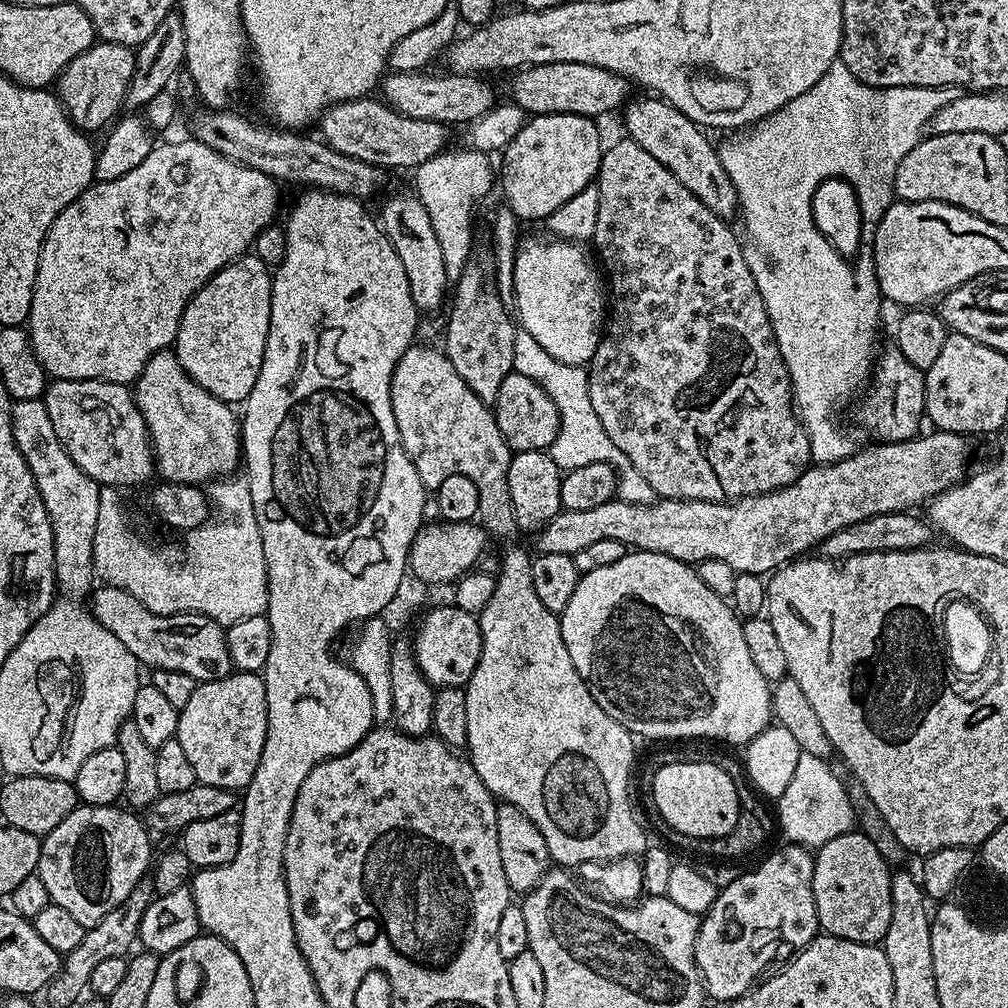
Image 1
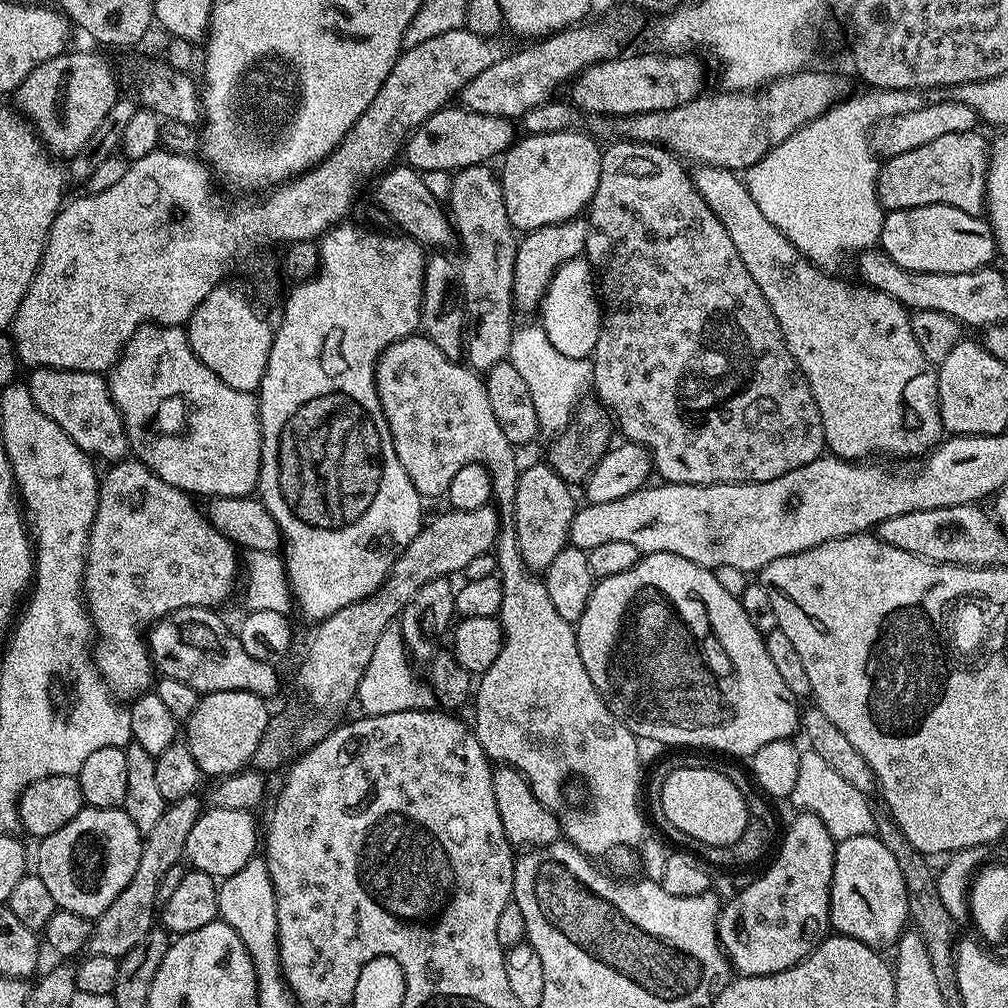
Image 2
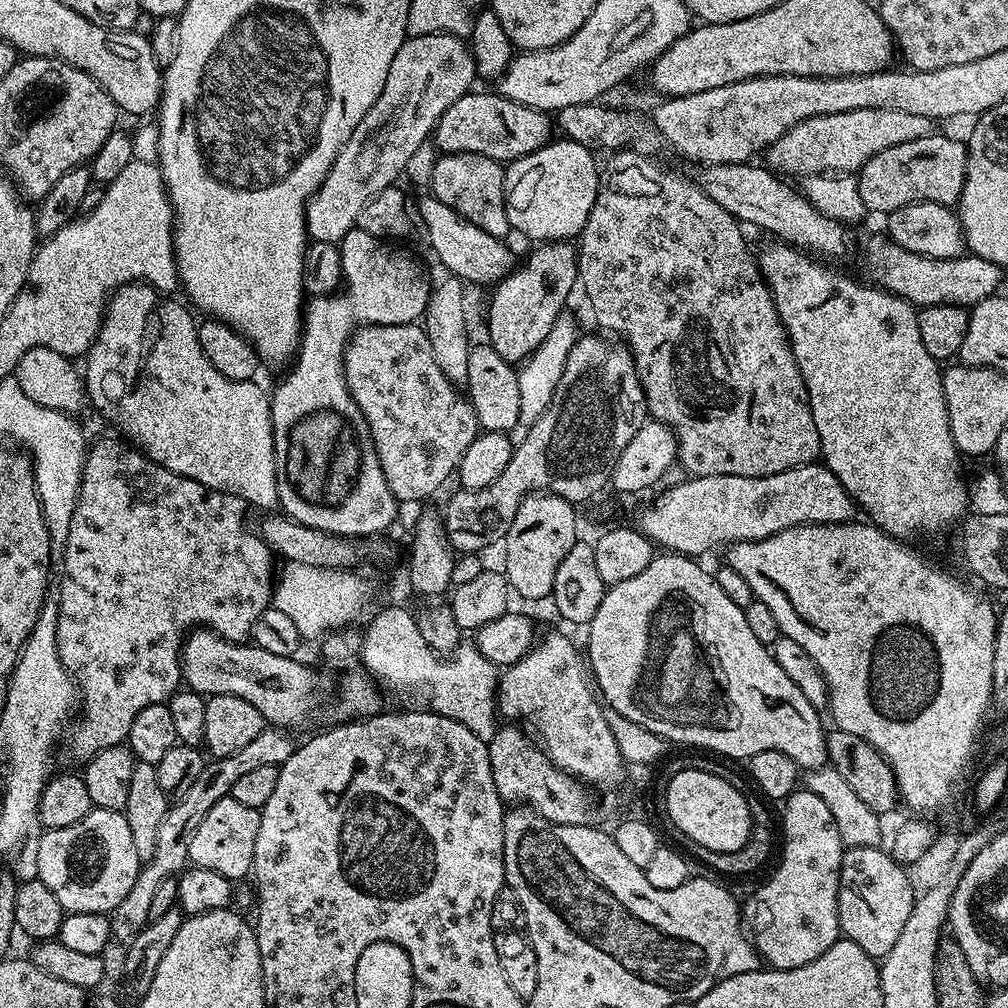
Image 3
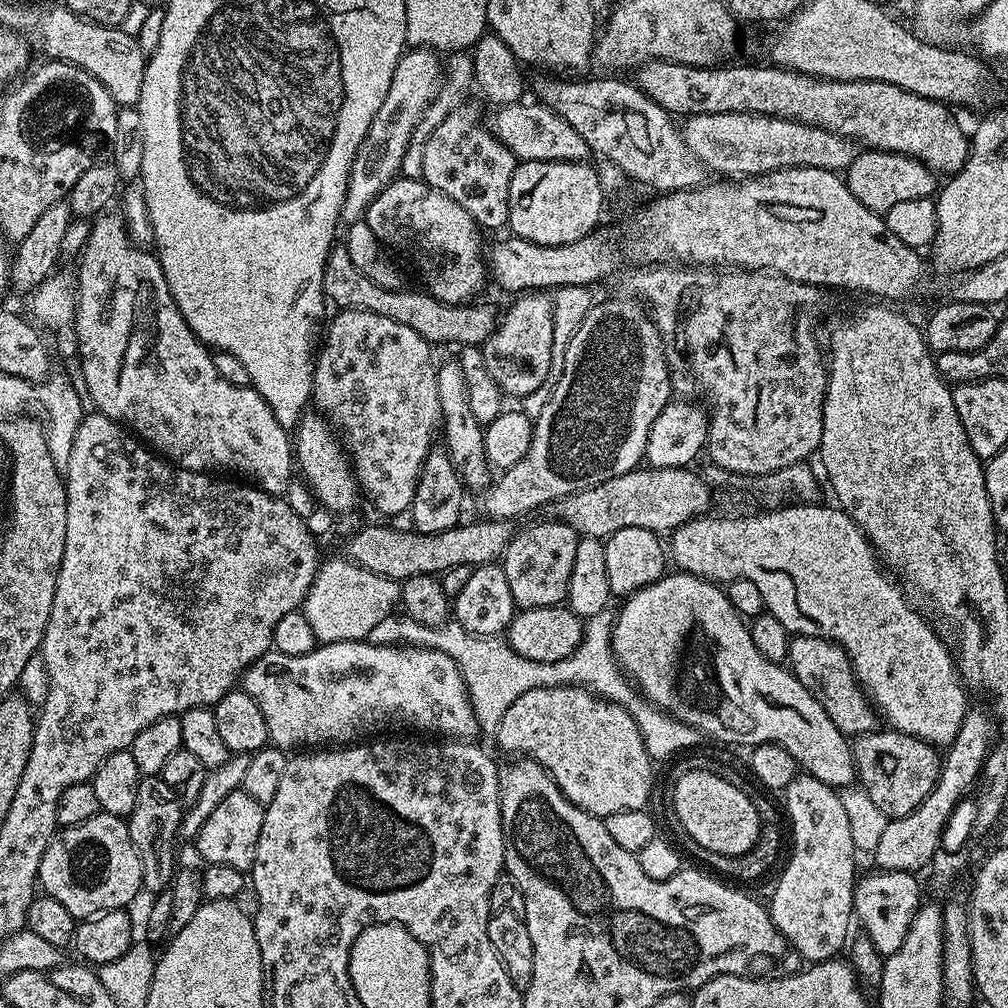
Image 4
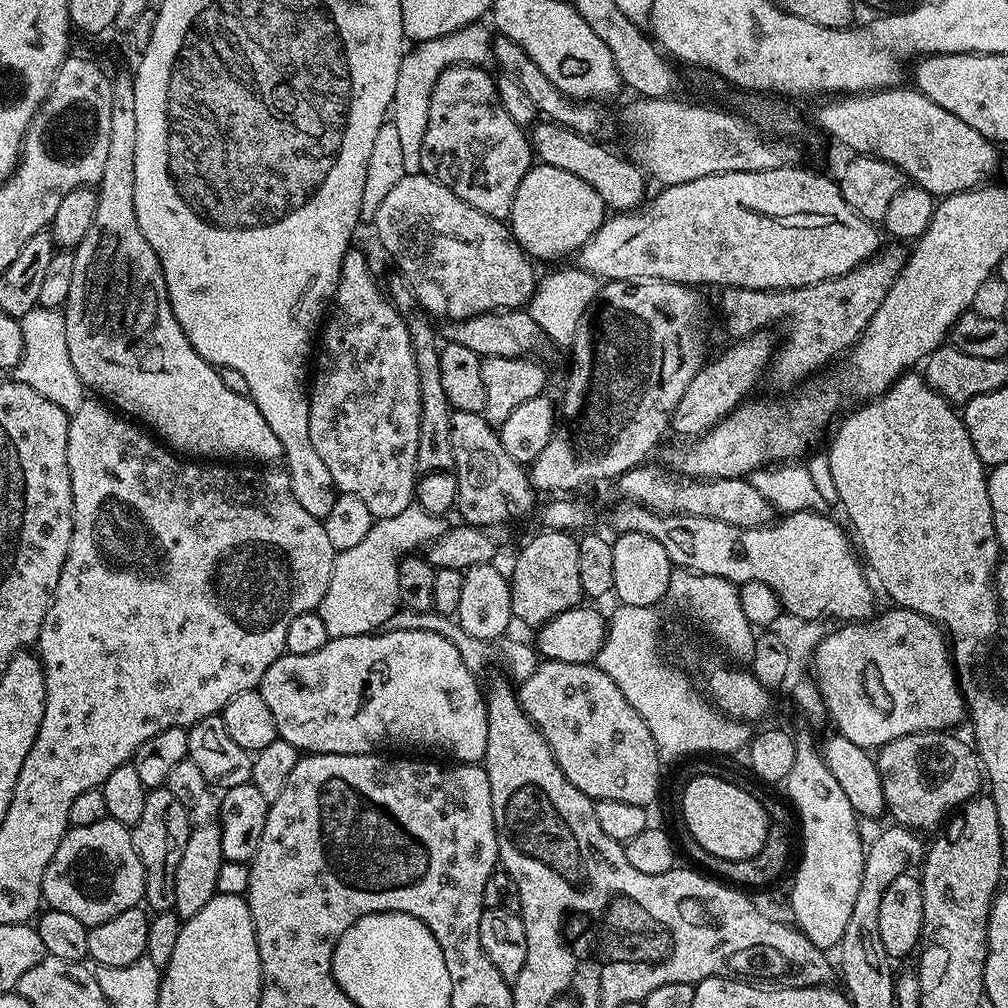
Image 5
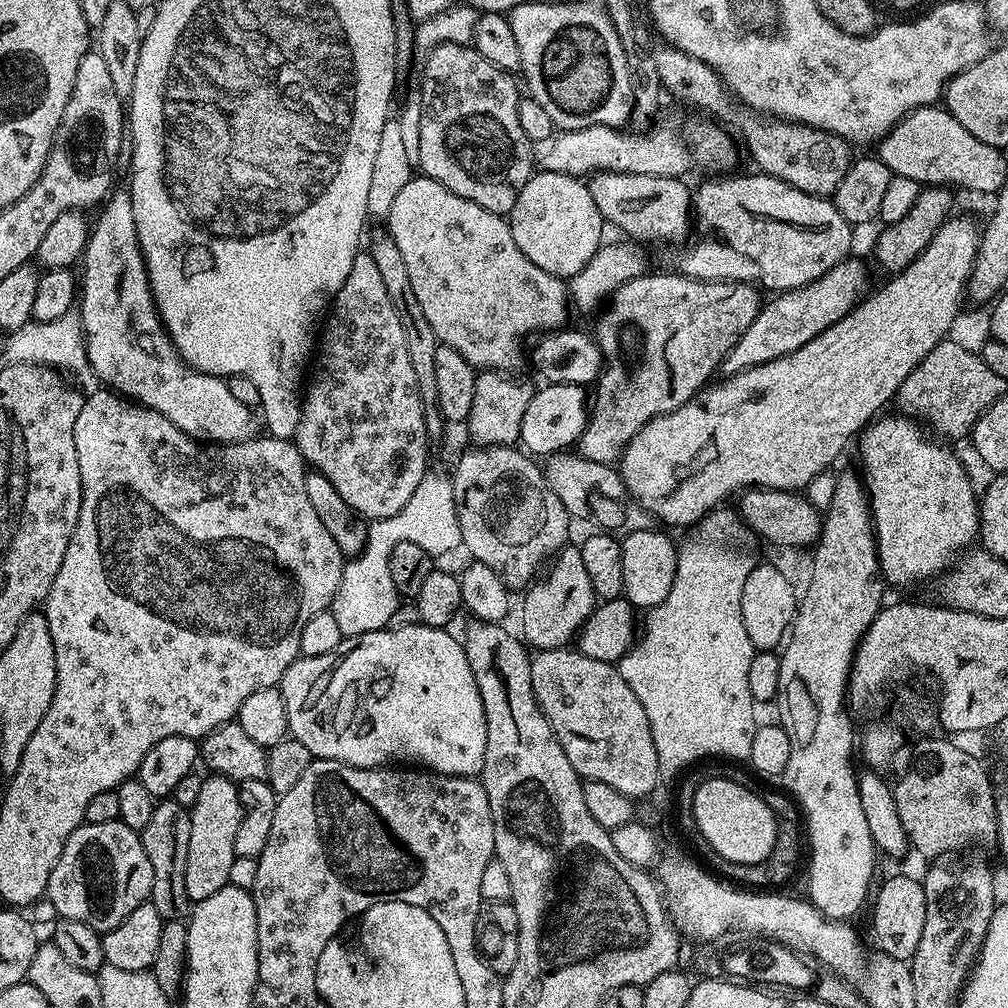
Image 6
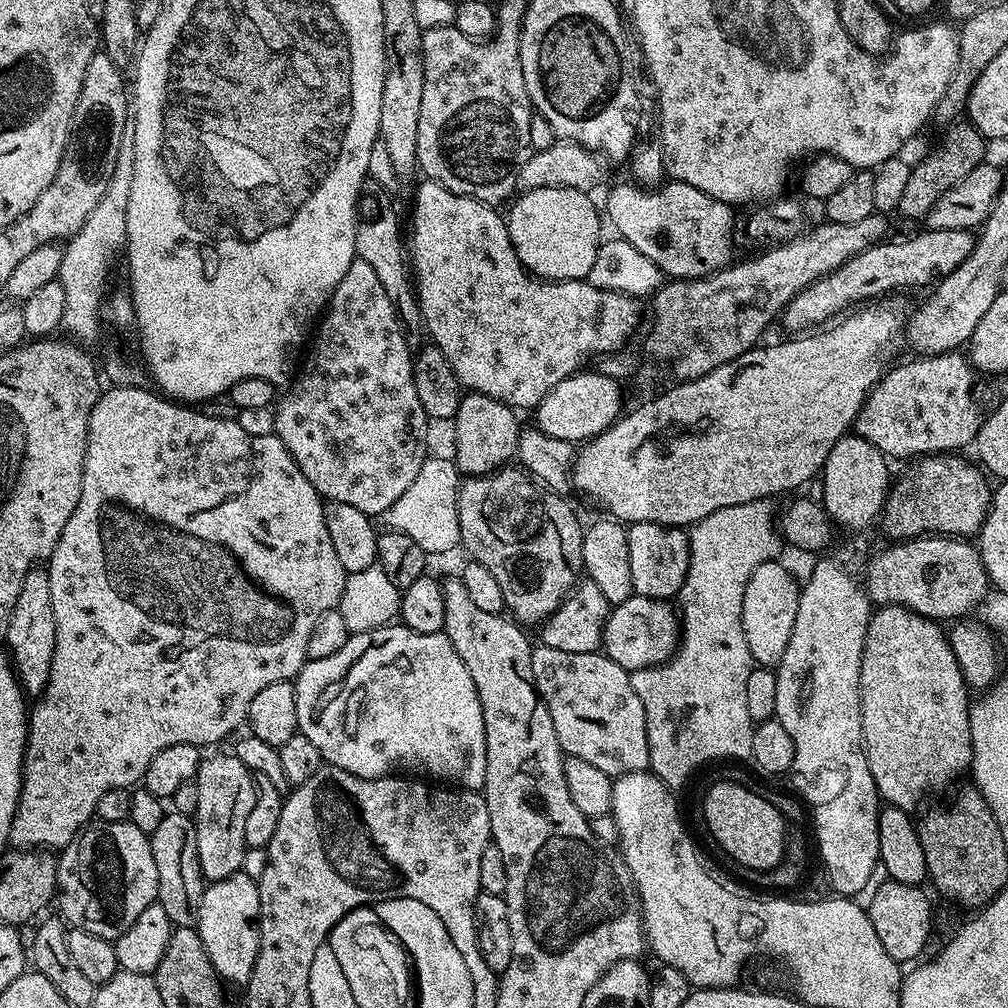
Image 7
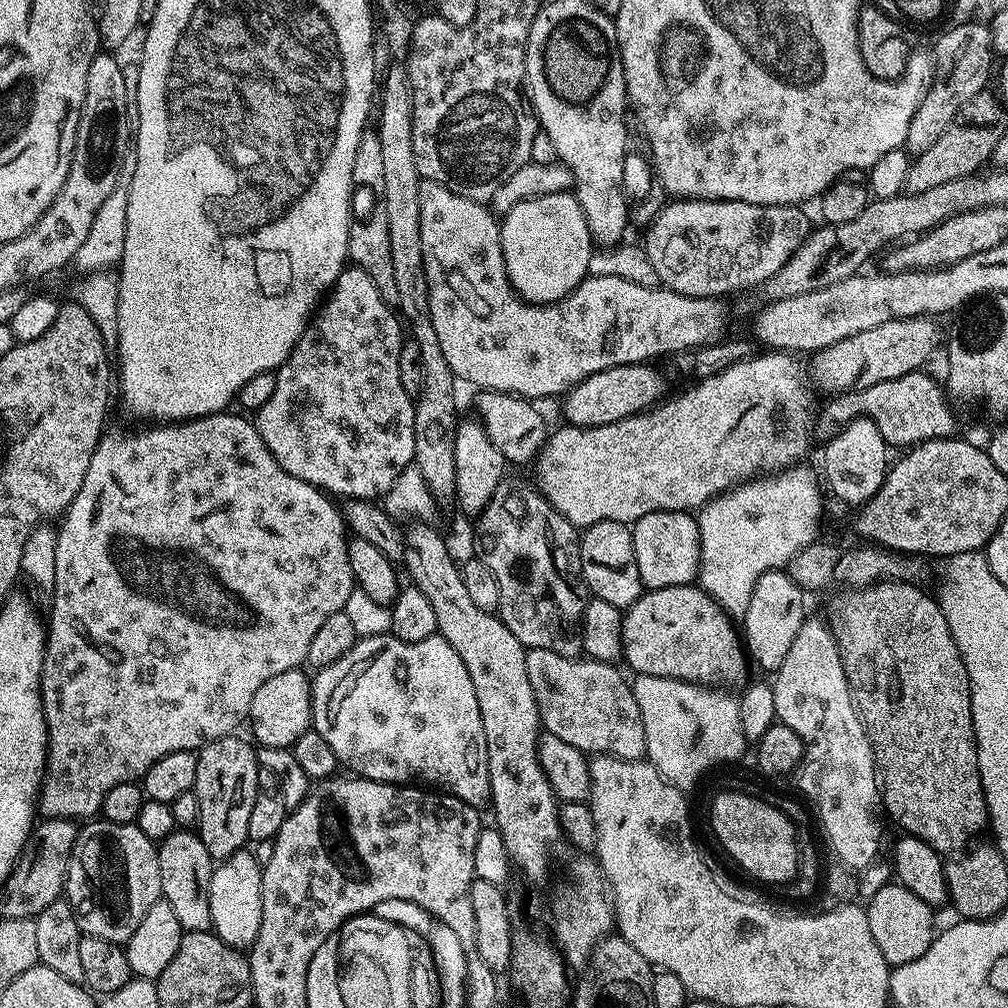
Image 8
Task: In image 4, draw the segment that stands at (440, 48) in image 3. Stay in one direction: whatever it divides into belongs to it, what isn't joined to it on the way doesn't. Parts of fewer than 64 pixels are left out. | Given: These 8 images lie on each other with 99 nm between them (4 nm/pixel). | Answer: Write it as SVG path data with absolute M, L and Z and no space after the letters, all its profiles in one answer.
M412 48L401 56L394 78L390 78L390 90L386 90L386 98L382 106L378 106L378 114L374 114L374 122L370 122L370 130L366 130L366 138L362 138L348 171L348 189L342 213L345 221L359 221L377 194L401 175L400 167L403 155L411 145L411 134L426 109L437 99L443 83L445 65L433 49Z

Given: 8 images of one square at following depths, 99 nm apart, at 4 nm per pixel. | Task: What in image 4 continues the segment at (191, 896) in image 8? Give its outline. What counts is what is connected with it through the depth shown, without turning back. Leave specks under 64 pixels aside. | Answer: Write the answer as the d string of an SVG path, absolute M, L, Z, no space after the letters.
M146 776L138 786L138 802L134 802L134 810L126 818L130 842L134 842L134 850L138 854L138 862L142 866L142 888L145 893L169 891L172 877L178 871L176 864L176 840L180 836L180 823L185 809L180 799L162 782L160 776Z

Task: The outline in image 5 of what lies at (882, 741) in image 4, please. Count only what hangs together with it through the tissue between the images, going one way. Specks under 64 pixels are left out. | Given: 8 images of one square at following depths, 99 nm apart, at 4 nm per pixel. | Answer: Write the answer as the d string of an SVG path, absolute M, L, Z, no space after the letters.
M951 731L919 732L898 738L884 745L875 753L874 759L881 778L882 794L887 815L893 816L897 825L921 830L920 828L936 828L944 820L944 815L951 808L959 809L968 800L974 799L982 788L982 765L973 745L958 737Z

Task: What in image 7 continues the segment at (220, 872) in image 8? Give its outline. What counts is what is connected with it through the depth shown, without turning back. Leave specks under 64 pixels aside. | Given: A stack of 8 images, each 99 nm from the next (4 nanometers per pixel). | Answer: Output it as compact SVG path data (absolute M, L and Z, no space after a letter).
M241 871L230 878L211 881L202 894L195 929L221 981L247 985L260 945L259 883Z

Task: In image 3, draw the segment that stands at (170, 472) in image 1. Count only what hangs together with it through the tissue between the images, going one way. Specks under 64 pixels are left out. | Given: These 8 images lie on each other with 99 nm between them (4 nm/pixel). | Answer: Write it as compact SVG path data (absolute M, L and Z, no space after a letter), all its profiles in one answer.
M143 282L123 284L121 288L116 289L107 297L104 321L100 323L96 340L86 353L86 359L83 361L85 364L82 364L86 396L91 407L93 404L121 432L117 433L125 441L131 442L144 455L149 456L155 464L162 465L166 470L190 478L207 488L213 488L226 494L234 494L238 498L242 498L245 505L252 507L253 504L256 508L264 508L260 510L279 509L280 499L276 489L276 455L274 454L274 434L272 433L272 402L269 393L263 392L252 380L231 380L218 374L218 370L214 370L210 358L206 358L206 354L202 350L197 321L192 321L191 314L193 315L193 313L172 299L176 298L165 298L152 285Z

